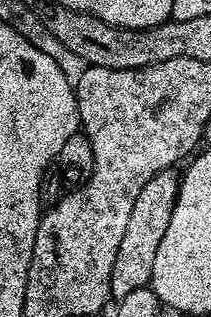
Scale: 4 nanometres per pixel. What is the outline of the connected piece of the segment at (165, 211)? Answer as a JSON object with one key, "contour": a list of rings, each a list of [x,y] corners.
{"contour":[[[165,169],[152,175],[152,179],[144,183],[140,195],[136,195],[132,215],[128,218],[128,231],[124,231],[124,239],[120,239],[120,251],[116,251],[116,263],[112,263],[111,298],[120,299],[131,291],[140,291],[149,286],[156,251],[164,240],[164,231],[168,231],[172,209],[176,207],[179,180],[179,174],[174,169]]]}

